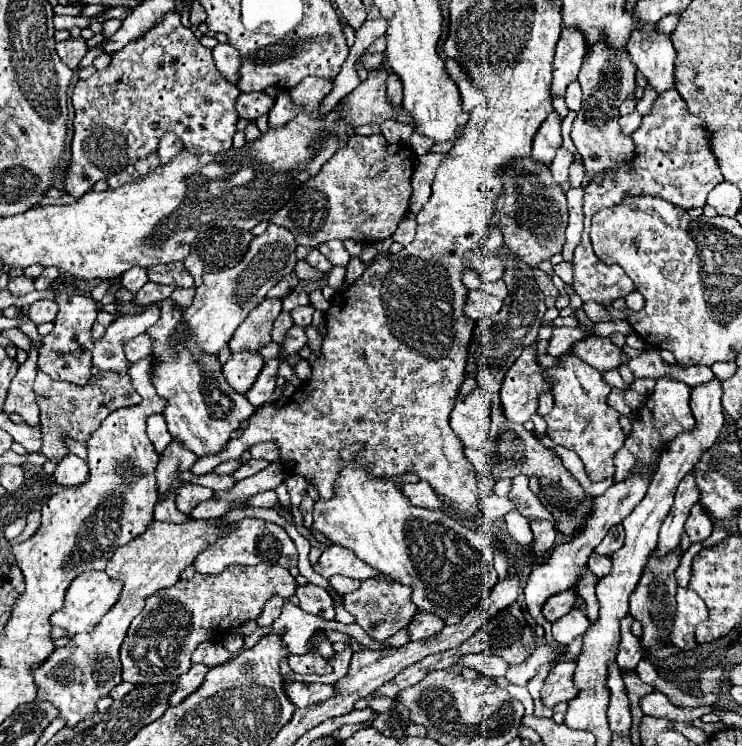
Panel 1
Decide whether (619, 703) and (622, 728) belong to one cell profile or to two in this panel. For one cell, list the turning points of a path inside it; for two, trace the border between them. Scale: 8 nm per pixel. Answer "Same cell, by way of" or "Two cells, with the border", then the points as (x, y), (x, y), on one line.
Same cell, by way of (625, 725)

